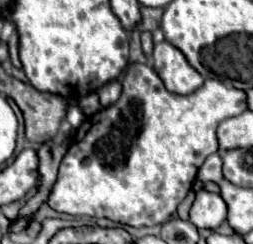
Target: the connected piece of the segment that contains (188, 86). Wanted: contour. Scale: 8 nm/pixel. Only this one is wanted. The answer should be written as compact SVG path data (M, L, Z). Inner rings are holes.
M167 41L155 45L153 67L171 93L189 95L203 85L203 77L189 65L187 57Z

